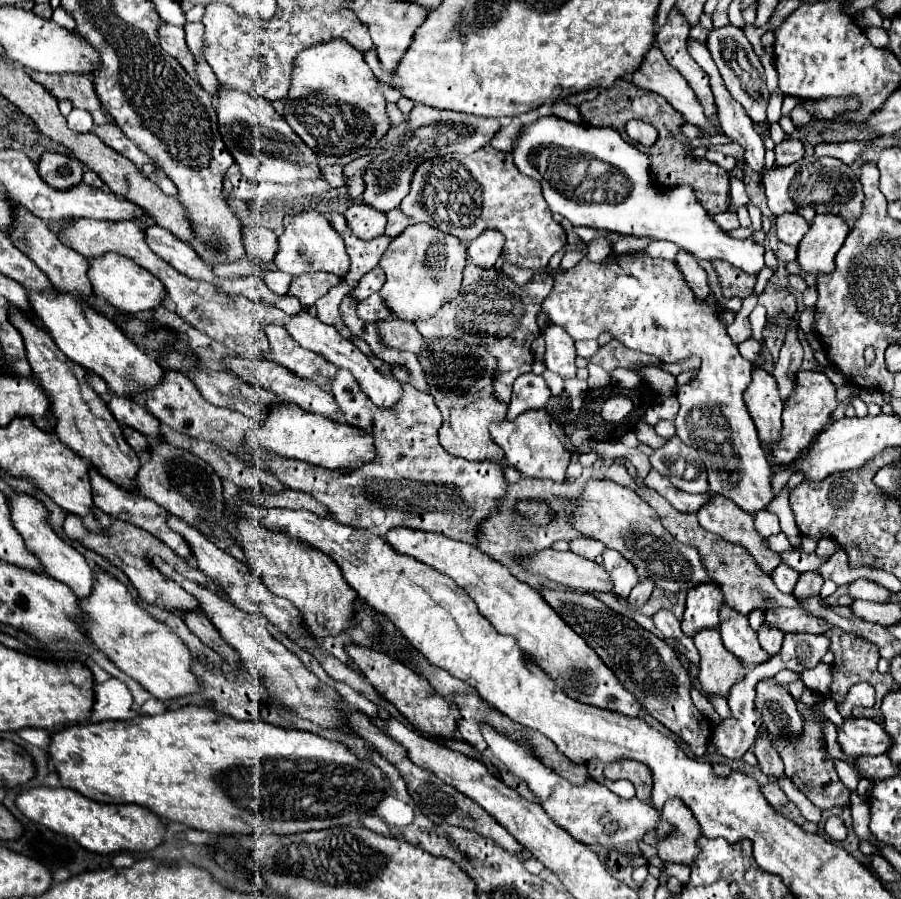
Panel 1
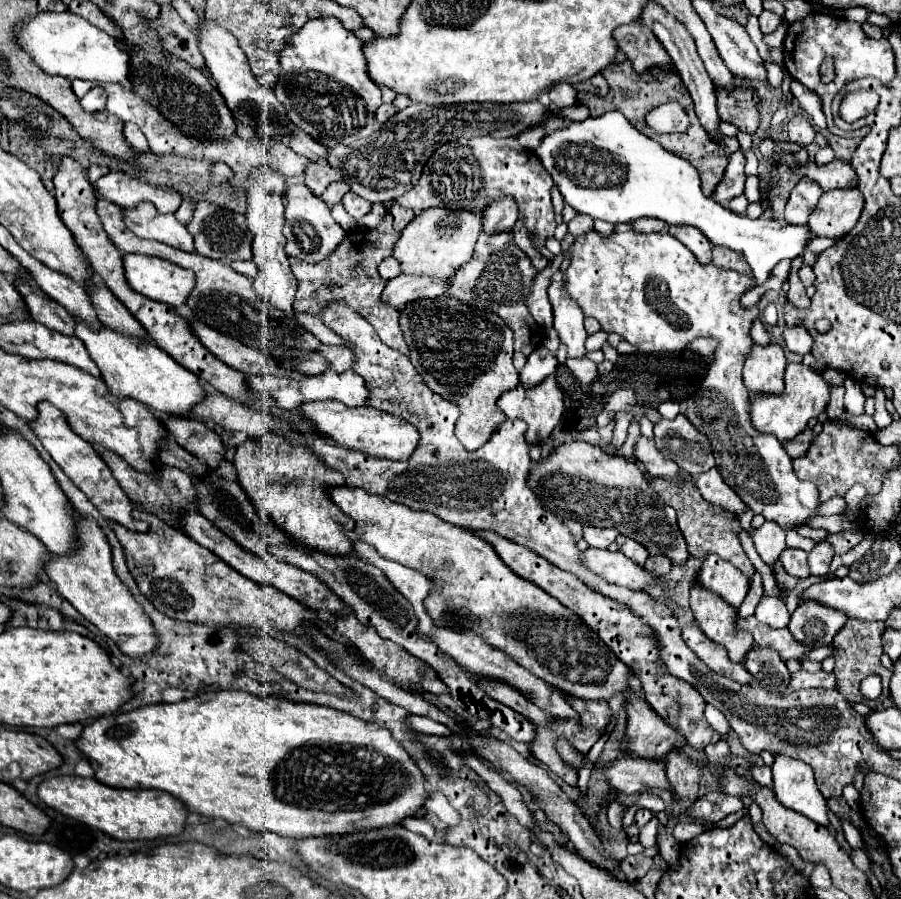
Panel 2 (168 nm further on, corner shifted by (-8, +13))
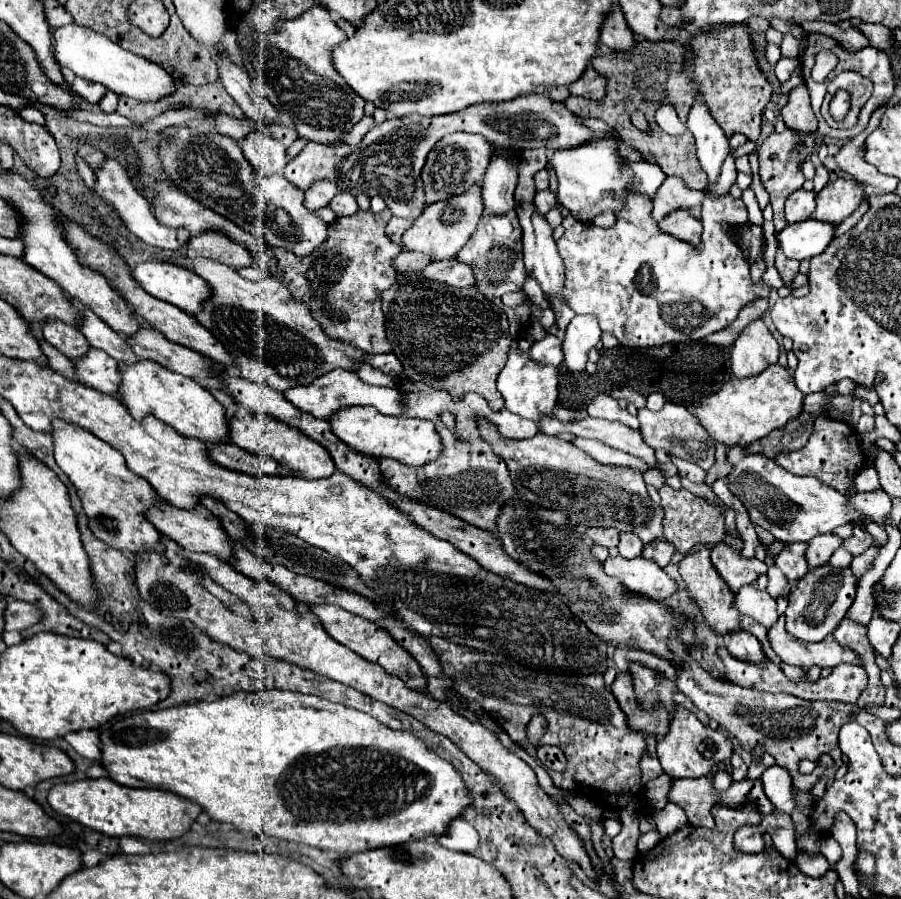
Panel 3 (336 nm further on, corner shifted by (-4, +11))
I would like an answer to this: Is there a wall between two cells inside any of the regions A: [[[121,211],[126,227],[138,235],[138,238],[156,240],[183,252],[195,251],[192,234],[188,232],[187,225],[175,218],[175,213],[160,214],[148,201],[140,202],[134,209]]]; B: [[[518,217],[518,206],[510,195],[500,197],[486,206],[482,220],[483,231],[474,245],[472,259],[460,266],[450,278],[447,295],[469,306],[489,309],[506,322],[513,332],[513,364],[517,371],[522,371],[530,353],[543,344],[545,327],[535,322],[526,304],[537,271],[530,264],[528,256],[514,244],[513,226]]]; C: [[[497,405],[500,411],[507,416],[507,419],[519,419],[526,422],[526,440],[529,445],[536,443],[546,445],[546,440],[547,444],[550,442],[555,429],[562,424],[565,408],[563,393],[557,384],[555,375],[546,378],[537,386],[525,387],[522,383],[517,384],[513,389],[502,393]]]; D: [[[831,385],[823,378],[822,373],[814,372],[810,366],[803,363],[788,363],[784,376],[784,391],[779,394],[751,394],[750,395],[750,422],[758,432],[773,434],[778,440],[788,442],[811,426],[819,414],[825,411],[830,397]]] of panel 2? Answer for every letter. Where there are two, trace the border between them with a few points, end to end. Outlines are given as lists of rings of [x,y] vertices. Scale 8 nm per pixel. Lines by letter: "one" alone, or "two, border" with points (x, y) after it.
A: one
B: two, border (512, 229), (508, 228), (494, 233), (482, 231)
C: one
D: one

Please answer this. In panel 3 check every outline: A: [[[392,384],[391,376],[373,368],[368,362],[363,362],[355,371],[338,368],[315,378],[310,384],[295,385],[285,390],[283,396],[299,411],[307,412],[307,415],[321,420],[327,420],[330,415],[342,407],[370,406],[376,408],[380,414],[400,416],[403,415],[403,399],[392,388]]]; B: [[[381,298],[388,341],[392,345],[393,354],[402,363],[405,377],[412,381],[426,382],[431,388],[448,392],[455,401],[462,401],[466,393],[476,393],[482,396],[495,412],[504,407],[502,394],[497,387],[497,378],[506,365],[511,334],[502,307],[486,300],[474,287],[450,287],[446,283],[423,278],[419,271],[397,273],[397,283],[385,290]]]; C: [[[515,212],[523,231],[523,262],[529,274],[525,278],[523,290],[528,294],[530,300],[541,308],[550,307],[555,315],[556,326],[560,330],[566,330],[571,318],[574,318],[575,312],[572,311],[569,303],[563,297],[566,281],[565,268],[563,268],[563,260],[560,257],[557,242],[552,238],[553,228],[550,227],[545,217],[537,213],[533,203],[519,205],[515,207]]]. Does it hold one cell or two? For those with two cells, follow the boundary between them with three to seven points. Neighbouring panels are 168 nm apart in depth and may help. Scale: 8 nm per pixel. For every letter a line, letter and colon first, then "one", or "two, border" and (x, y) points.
A: two, border (355, 371), (363, 381), (374, 385), (391, 386)
B: one
C: two, border (528, 275), (531, 275), (541, 287), (543, 296), (549, 306)

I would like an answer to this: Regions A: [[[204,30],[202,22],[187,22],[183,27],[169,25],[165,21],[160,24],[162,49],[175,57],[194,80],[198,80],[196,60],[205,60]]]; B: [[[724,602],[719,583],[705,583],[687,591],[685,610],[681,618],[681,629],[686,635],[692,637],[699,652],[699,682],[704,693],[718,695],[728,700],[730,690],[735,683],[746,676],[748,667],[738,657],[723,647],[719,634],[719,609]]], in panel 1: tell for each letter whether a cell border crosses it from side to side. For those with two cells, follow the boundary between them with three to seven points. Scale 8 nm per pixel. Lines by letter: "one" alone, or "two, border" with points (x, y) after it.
A: two, border (183, 27), (185, 44), (195, 60)
B: two, border (718, 628), (699, 630), (691, 636)

